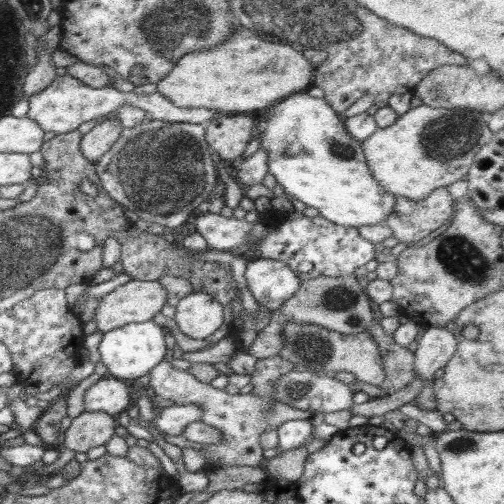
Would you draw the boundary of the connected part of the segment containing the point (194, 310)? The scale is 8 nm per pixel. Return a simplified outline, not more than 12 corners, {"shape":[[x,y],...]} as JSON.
{"shape":[[190,293],[175,306],[176,324],[192,339],[223,326],[222,305]]}

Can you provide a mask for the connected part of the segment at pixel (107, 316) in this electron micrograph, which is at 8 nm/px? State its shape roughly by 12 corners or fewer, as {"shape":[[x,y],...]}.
{"shape":[[130,280],[95,309],[98,331],[153,320],[166,304],[157,281]]}

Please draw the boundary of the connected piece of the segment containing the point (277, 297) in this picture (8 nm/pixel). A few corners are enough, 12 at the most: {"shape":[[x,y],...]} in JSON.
{"shape":[[248,258],[247,286],[278,310],[301,281],[284,263]]}

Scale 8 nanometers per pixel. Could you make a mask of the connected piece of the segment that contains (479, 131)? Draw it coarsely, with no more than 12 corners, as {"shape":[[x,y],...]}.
{"shape":[[410,108],[361,141],[392,195],[465,178],[490,113]]}

